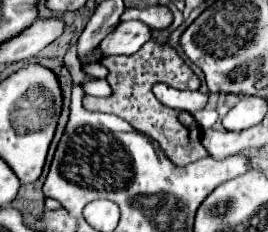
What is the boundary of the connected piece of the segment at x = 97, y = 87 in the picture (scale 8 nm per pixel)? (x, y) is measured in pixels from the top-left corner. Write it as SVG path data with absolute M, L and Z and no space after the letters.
M86 80L86 82L80 82L80 88L86 94L92 94L92 96L106 96L106 94L110 94L110 86L108 86L106 80Z

